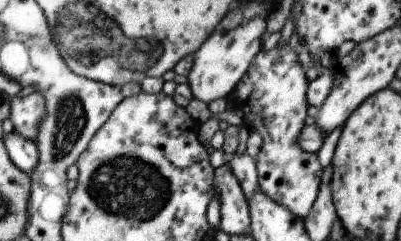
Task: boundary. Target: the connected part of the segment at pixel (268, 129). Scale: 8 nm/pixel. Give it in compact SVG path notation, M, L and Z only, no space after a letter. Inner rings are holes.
M286 44L280 49L276 45L267 52L259 50L233 89L233 104L241 111L243 124L257 132L262 141L259 153L254 157L258 191L301 219L315 201L322 174L316 153L303 151L298 144L306 116L308 83L295 52L289 51Z

